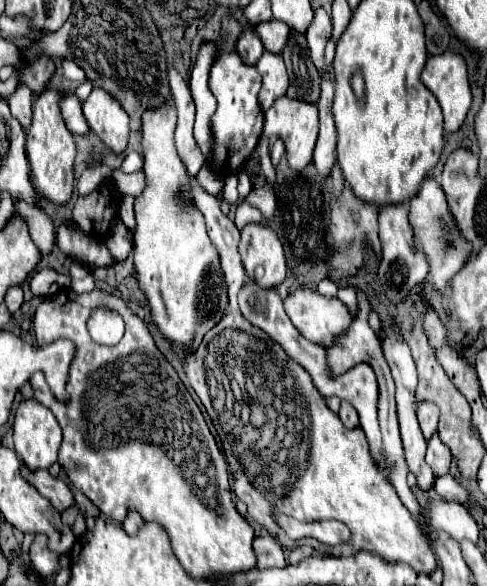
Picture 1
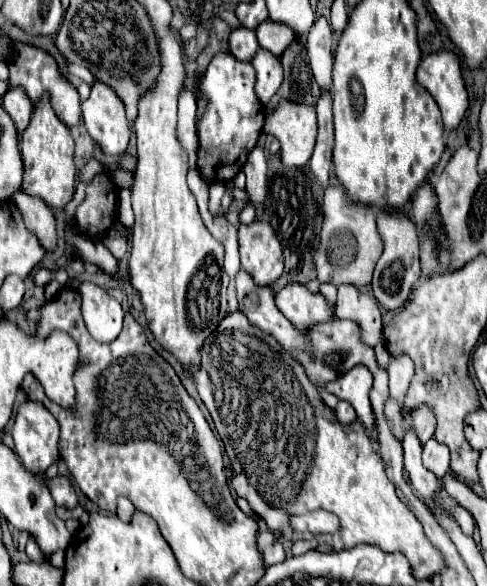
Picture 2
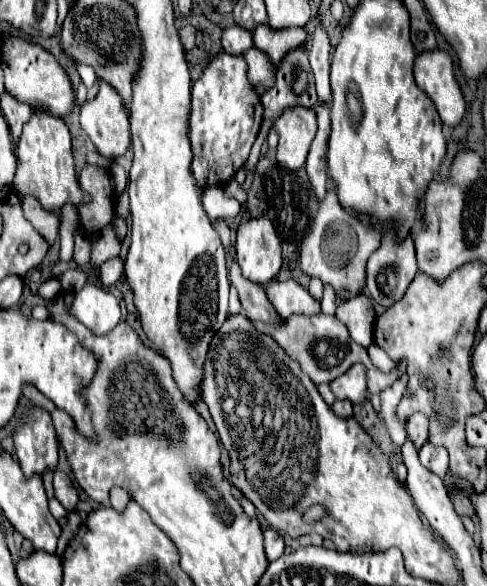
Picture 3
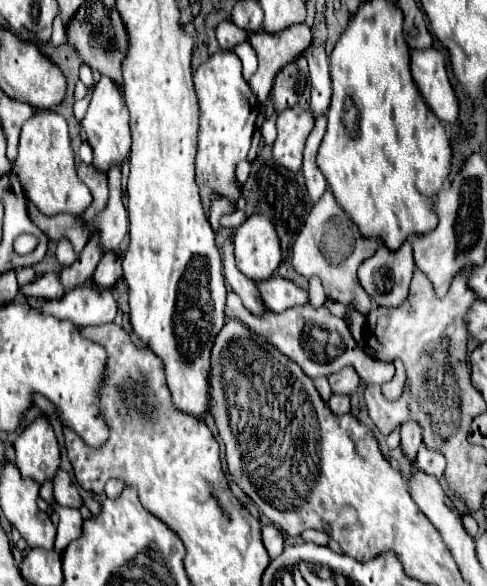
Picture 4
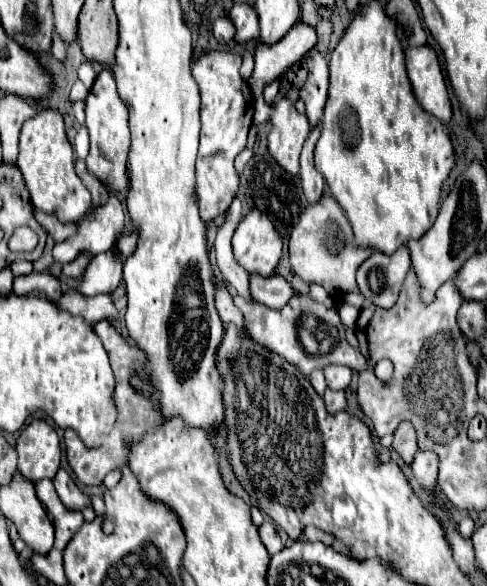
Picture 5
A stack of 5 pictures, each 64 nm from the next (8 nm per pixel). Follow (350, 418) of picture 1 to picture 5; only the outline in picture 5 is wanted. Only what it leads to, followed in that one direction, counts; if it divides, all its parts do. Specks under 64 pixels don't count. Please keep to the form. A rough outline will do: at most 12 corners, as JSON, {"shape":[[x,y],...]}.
{"shape":[[326,388],[322,394],[328,412],[346,410],[342,390]]}

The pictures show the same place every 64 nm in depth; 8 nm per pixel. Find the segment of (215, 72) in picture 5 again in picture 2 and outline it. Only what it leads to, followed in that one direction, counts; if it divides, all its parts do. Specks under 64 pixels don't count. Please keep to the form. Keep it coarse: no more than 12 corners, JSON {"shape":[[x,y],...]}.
{"shape":[[216,54],[200,80],[198,172],[228,182],[264,126],[254,68]]}

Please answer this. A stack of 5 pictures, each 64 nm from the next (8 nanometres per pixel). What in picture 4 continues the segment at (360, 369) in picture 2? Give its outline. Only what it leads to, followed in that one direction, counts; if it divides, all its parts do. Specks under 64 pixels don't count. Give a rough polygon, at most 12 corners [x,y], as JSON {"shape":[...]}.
{"shape":[[354,368],[330,374],[334,394],[352,394],[360,386]]}

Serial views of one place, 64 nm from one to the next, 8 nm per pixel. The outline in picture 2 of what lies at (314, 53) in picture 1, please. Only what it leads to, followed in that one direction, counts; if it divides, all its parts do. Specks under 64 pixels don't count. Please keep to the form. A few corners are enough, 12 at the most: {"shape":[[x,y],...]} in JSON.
{"shape":[[318,18],[308,58],[322,92],[332,86],[332,28]]}

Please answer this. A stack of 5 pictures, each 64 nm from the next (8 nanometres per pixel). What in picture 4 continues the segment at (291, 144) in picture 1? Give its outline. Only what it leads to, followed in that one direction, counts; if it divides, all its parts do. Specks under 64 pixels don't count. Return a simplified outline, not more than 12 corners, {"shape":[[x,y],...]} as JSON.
{"shape":[[300,106],[278,114],[272,156],[298,172],[314,128]]}

